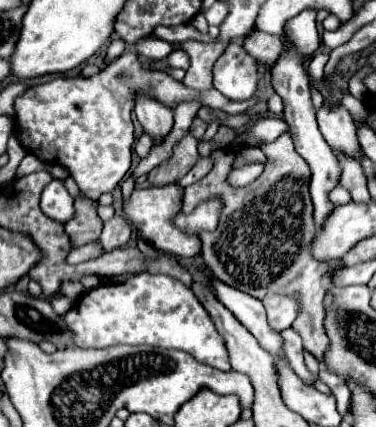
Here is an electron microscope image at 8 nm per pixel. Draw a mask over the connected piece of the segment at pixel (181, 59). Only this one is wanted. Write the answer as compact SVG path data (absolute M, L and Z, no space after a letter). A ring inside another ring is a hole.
M178 49L178 51L174 51L174 53L166 59L166 63L168 63L168 67L172 67L172 69L174 69L174 67L178 67L178 69L184 69L184 71L186 71L190 61L188 61L188 55L186 55L184 51L180 51L180 49Z

